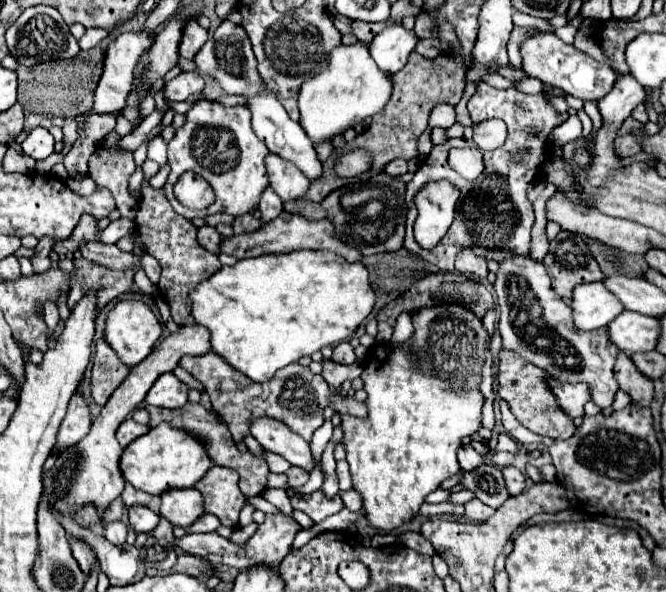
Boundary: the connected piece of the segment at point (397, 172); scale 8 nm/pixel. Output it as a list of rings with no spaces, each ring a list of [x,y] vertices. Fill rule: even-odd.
[[[402,158],[394,160],[394,162],[390,162],[390,164],[384,166],[384,172],[390,174],[390,176],[402,176],[402,174],[408,172],[408,162],[402,160]]]

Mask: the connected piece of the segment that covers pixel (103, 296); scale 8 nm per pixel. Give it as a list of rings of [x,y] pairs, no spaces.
[[[84,258],[74,262],[76,268],[76,278],[72,282],[72,290],[68,294],[68,308],[74,310],[74,306],[80,302],[80,298],[88,292],[96,292],[96,310],[100,312],[110,300],[114,300],[116,296],[130,292],[132,288],[132,270],[128,272],[114,272],[108,270],[104,266],[92,264]]]

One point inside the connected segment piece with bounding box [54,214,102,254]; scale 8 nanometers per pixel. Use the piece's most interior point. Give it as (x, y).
(87, 230)

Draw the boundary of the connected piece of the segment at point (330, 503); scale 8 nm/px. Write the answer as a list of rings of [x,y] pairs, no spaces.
[[[316,490],[316,492],[308,494],[304,500],[292,498],[290,502],[292,502],[292,508],[306,512],[306,514],[312,518],[312,522],[316,522],[316,524],[318,524],[318,522],[322,522],[324,518],[328,518],[328,516],[332,516],[332,514],[340,512],[340,510],[344,508],[344,504],[342,504],[342,500],[340,500],[340,498],[328,500],[320,490]]]

